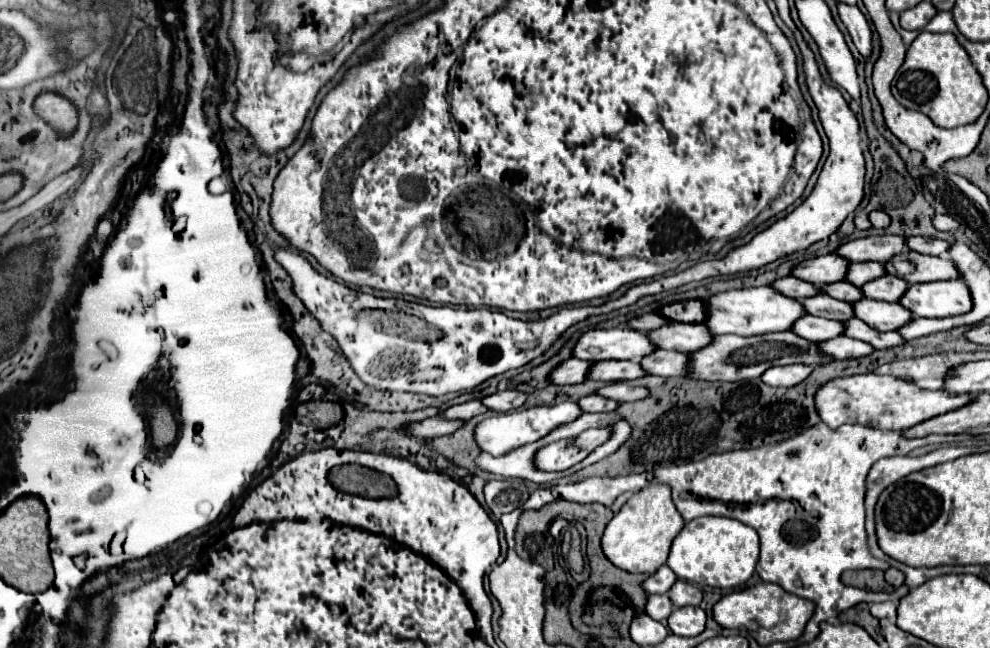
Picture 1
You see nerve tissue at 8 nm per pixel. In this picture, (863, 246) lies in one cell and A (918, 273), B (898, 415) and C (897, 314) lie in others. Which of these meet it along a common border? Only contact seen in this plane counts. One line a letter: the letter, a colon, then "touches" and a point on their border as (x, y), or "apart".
A: touches (897, 254)
B: apart
C: apart

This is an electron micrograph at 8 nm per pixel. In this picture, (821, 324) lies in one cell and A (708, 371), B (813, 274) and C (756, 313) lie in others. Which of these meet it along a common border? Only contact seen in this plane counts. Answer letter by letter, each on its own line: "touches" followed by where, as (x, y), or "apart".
A: touches (805, 337)
B: apart
C: touches (799, 319)

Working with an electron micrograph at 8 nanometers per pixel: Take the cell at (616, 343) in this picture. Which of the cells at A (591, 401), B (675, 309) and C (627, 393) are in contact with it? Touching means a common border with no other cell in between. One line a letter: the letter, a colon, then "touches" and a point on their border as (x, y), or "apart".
A: apart
B: apart
C: apart

